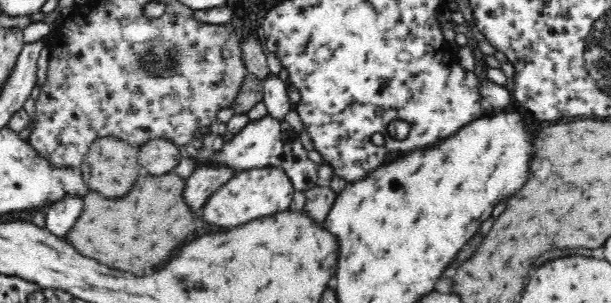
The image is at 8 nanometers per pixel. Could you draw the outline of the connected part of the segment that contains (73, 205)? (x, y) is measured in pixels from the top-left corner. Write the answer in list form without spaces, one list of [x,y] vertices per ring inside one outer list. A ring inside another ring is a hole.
[[[66,197],[63,201],[54,203],[46,212],[45,227],[60,239],[66,240],[66,234],[72,230],[80,212],[82,212],[82,198]]]

